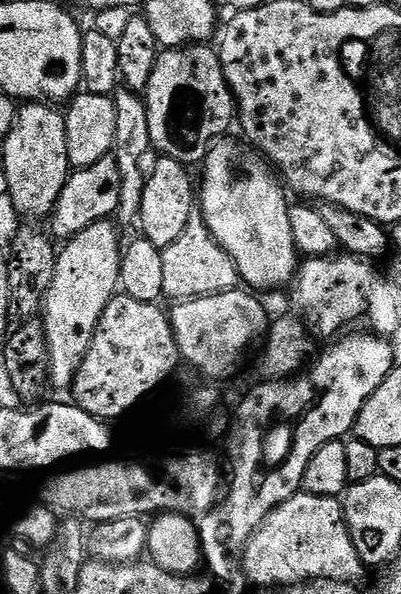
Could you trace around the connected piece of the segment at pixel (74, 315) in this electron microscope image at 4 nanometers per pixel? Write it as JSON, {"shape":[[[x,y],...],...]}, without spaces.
{"shape":[[[111,220],[96,221],[77,237],[67,238],[65,245],[68,246],[61,248],[56,258],[54,279],[44,294],[42,320],[44,338],[48,340],[50,381],[60,389],[67,390],[71,386],[102,311],[117,292],[122,241],[116,238],[115,228],[117,226]]]}

